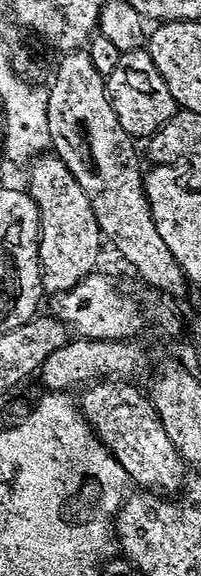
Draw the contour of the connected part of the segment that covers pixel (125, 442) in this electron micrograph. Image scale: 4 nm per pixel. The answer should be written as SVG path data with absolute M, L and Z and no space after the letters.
M103 378L91 383L83 391L87 392L82 396L82 404L80 400L80 411L133 483L135 480L141 489L158 494L177 493L184 484L184 461L176 446L172 446L168 434L164 434L164 426L158 420L149 395L134 386L117 378Z

